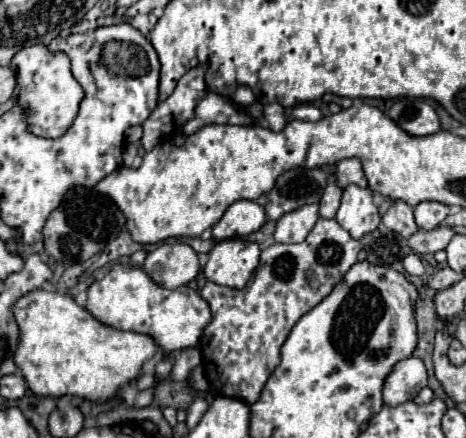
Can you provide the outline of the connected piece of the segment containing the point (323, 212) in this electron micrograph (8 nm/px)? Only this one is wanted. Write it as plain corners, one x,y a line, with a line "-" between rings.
330,175
328,185
320,199
320,217
334,217
338,211
338,205
340,205
340,197
342,197
342,189
338,187
336,177

